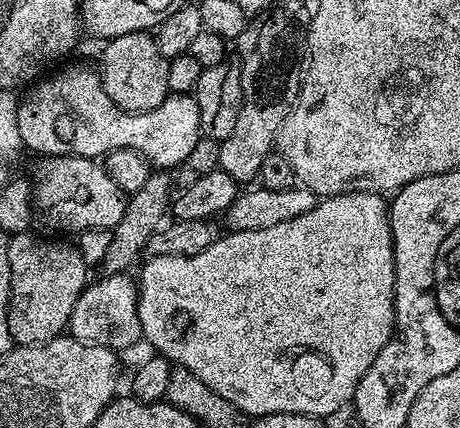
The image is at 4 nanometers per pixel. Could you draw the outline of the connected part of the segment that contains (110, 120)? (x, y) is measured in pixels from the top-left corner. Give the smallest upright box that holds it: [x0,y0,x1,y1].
[17,68,203,170]

